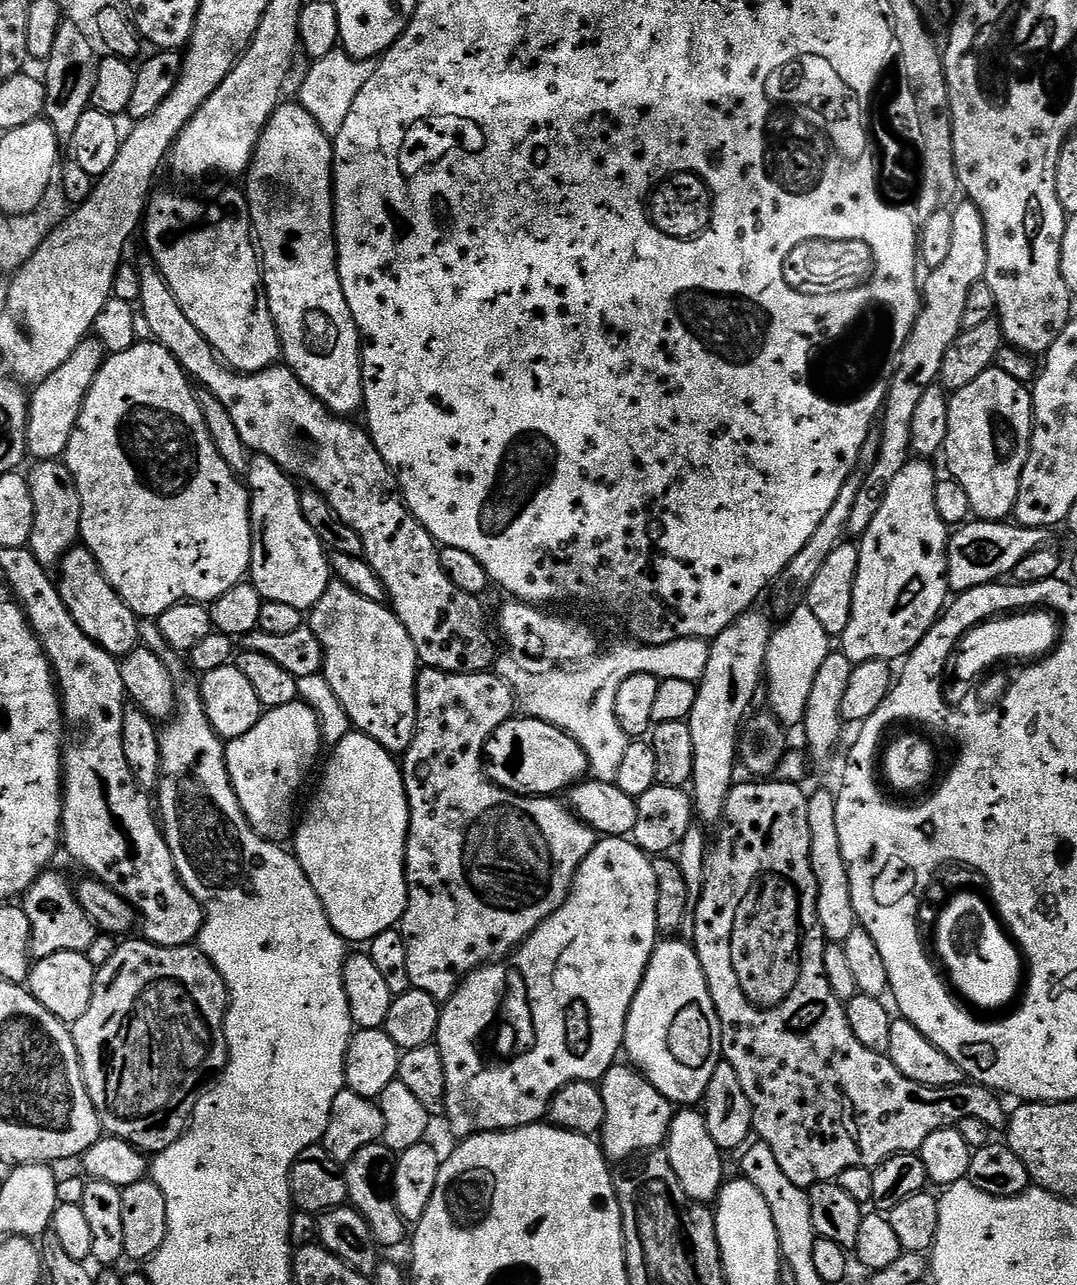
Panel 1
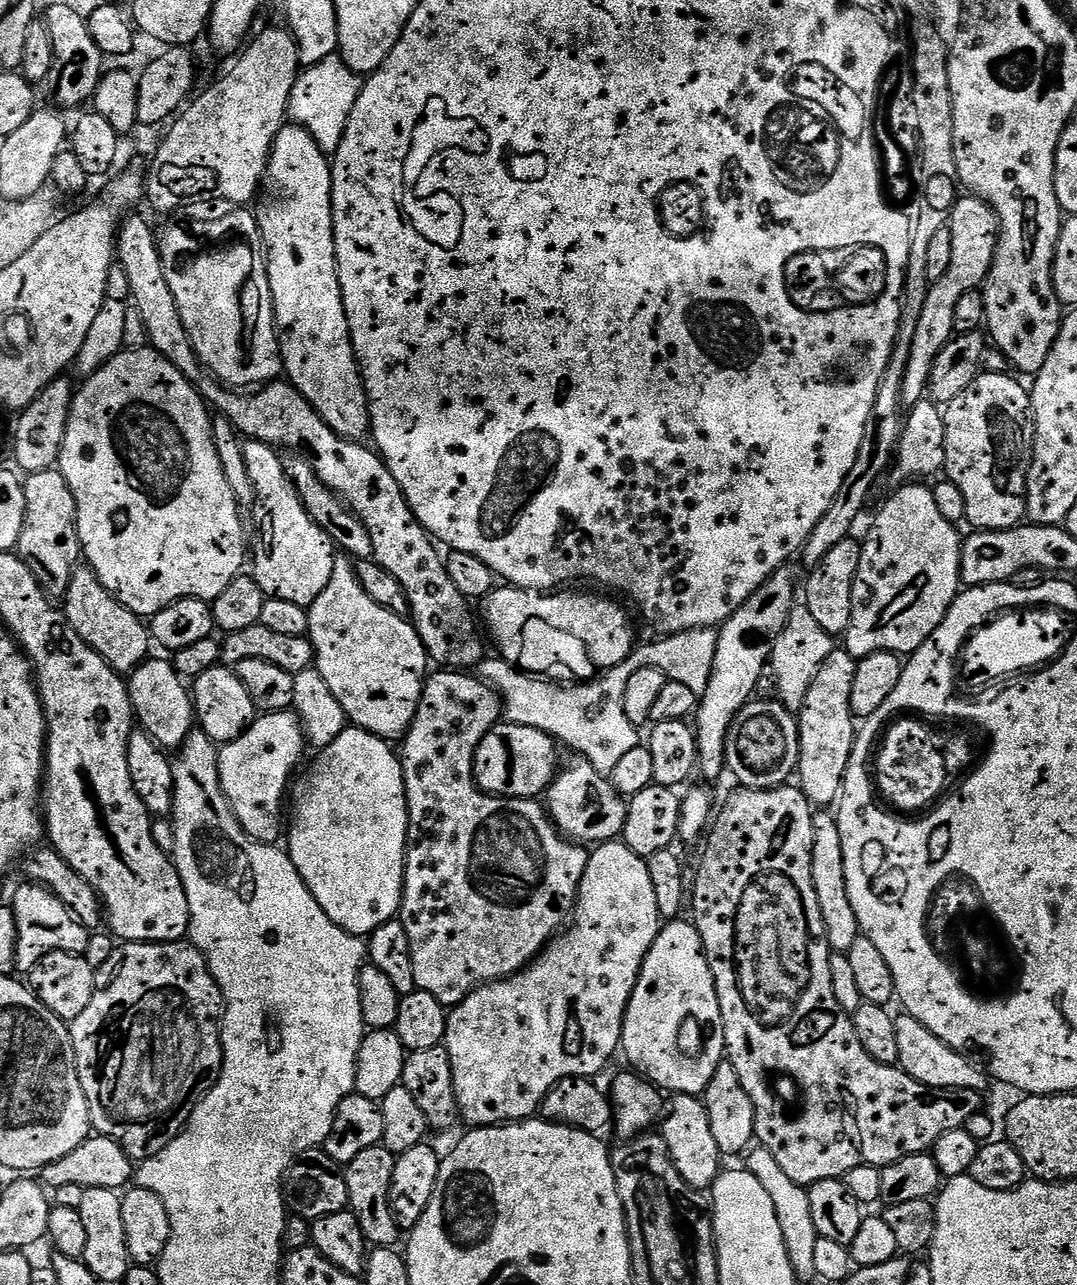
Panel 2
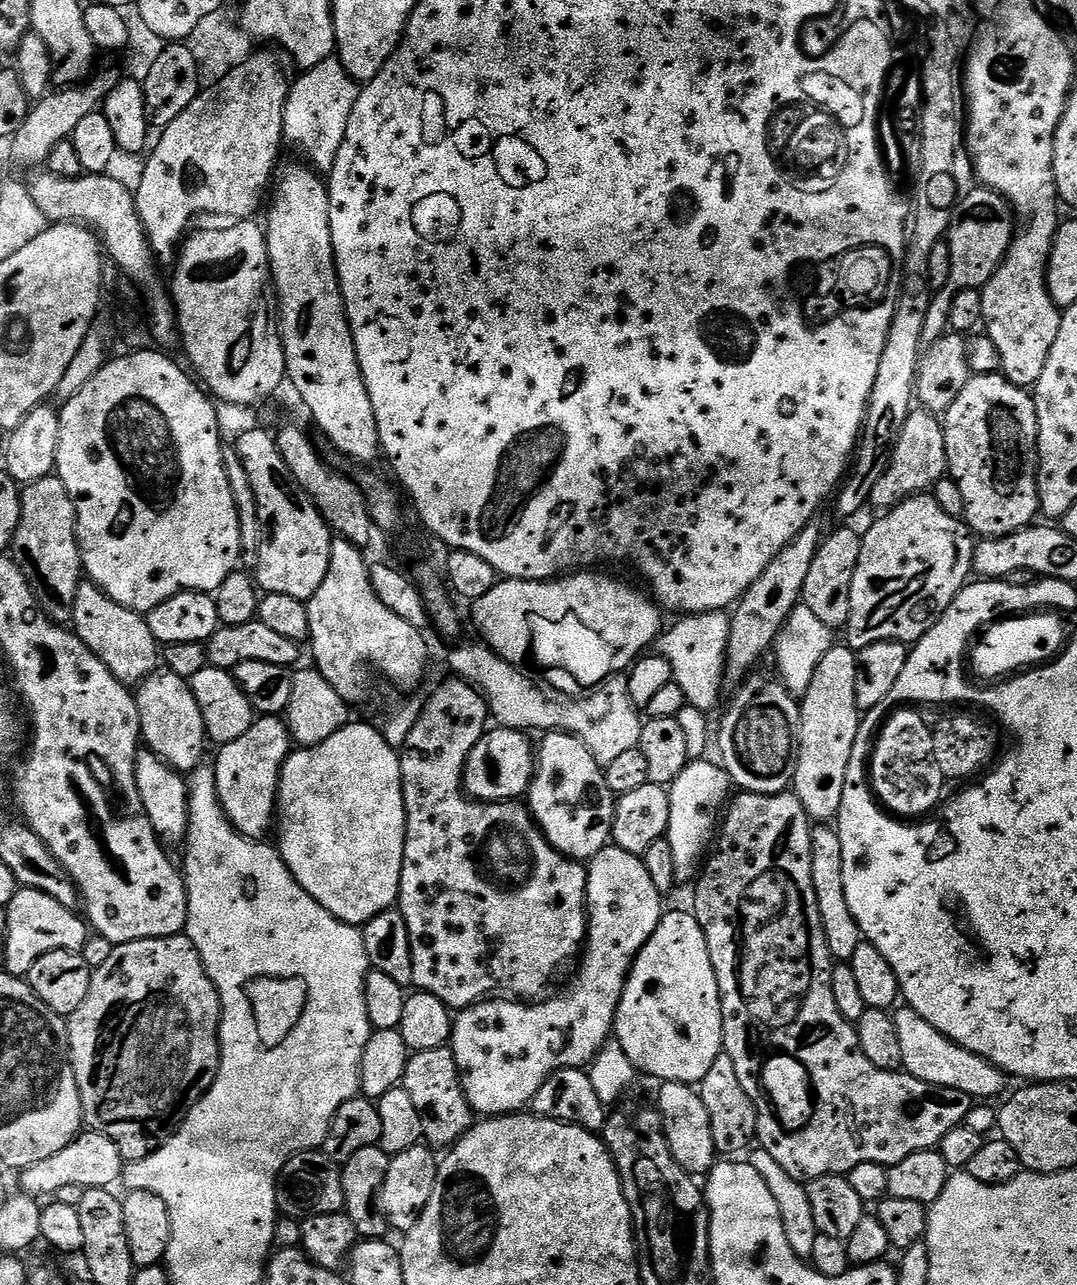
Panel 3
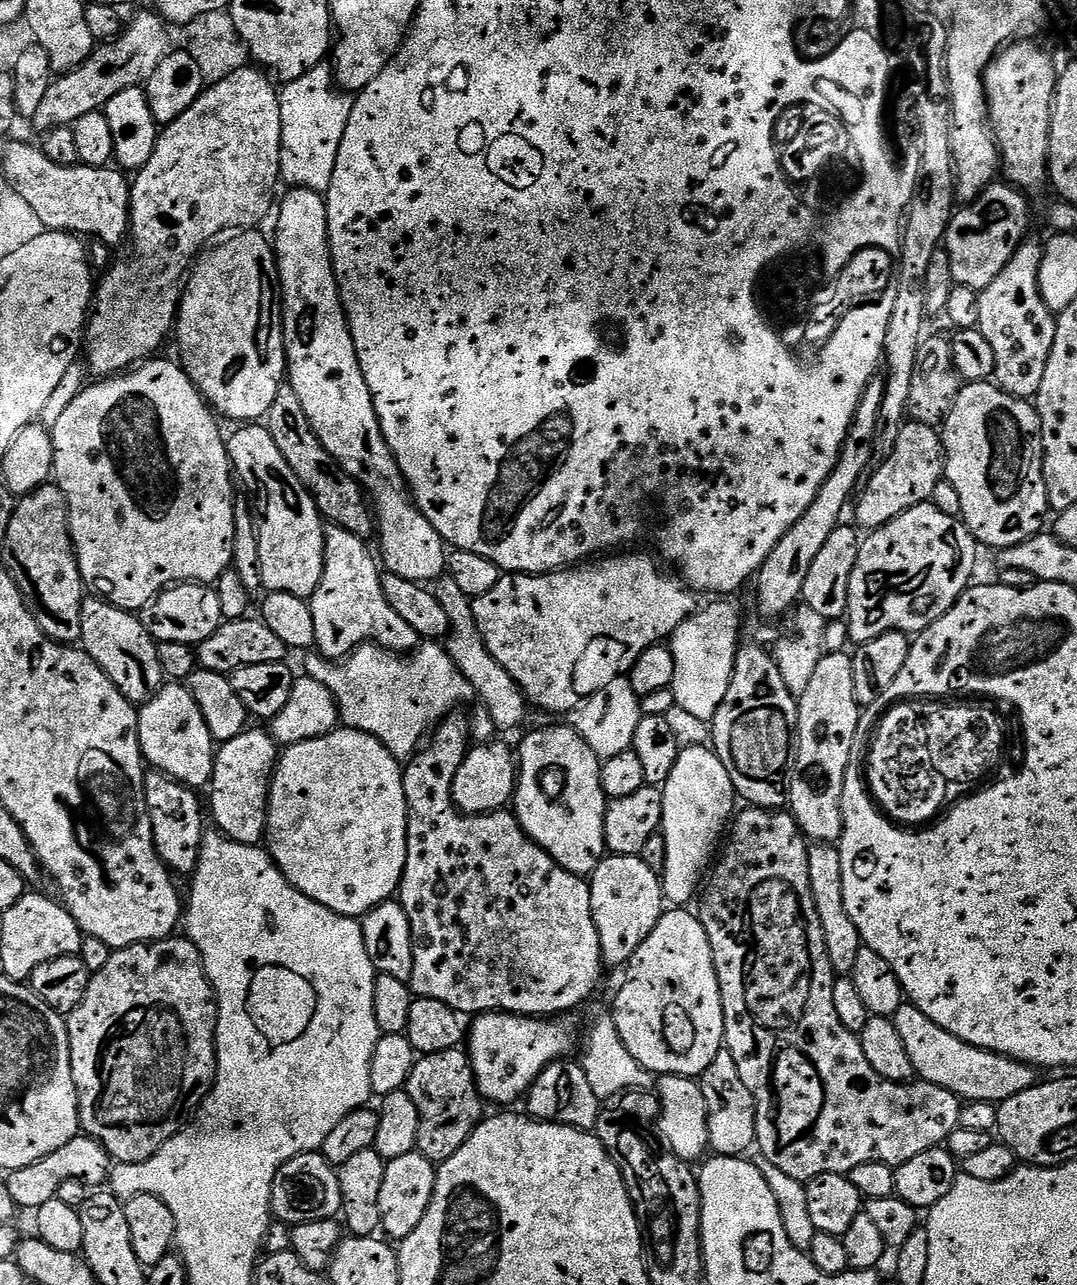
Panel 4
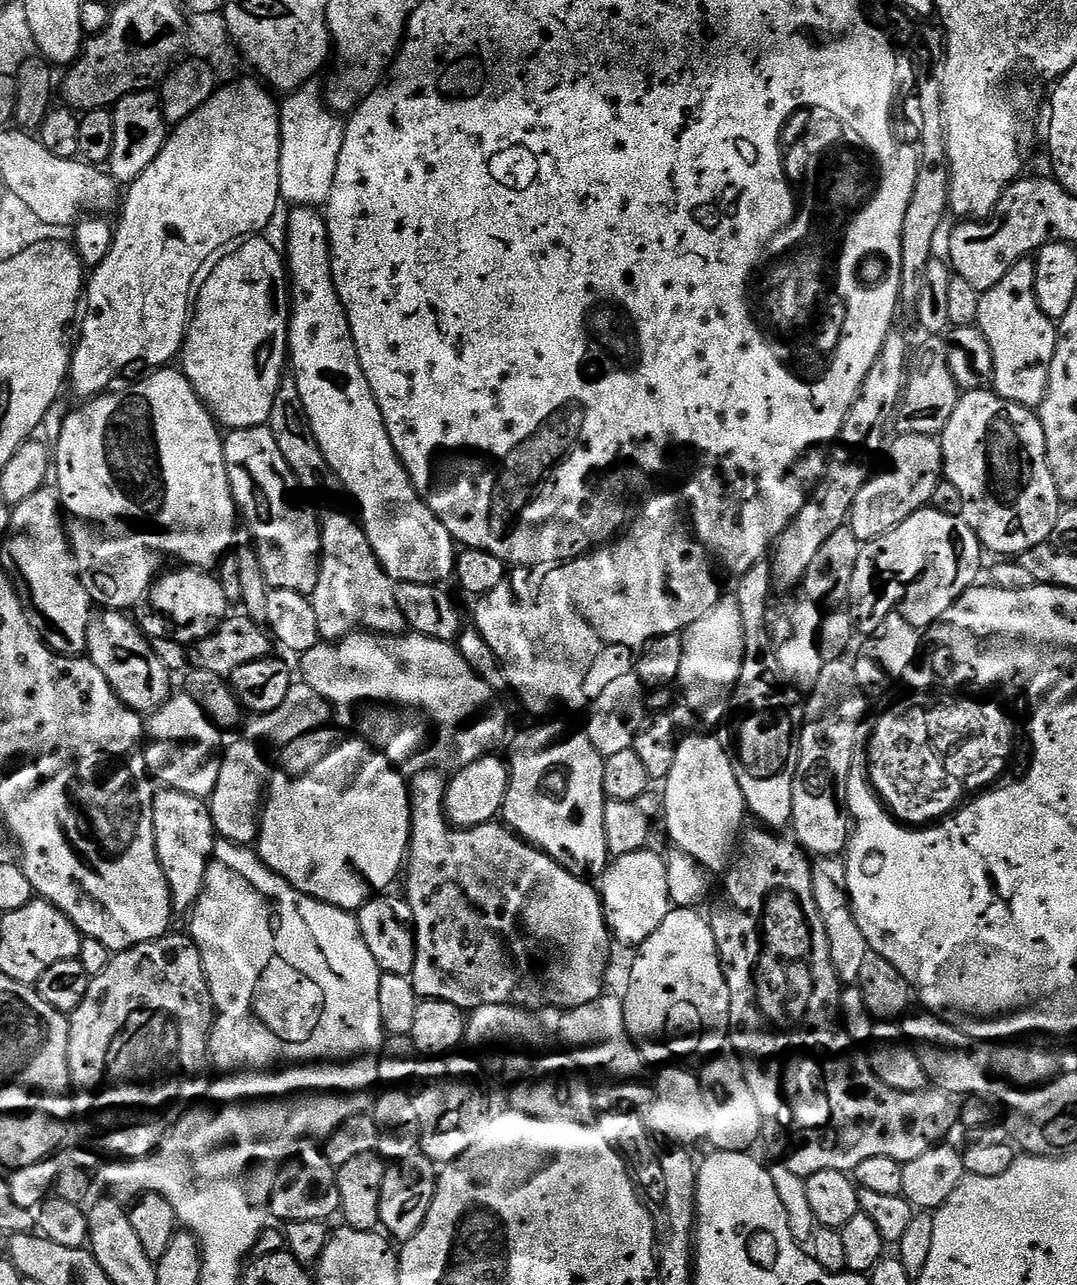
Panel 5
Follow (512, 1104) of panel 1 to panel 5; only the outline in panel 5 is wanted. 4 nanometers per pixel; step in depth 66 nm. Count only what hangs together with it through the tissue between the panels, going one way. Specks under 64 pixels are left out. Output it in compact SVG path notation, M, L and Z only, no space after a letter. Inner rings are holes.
M635 852L617 856L609 863L598 880L598 891L604 901L604 917L608 931L617 941L639 946L662 926L666 914L673 907L668 885L668 865L658 852Z

